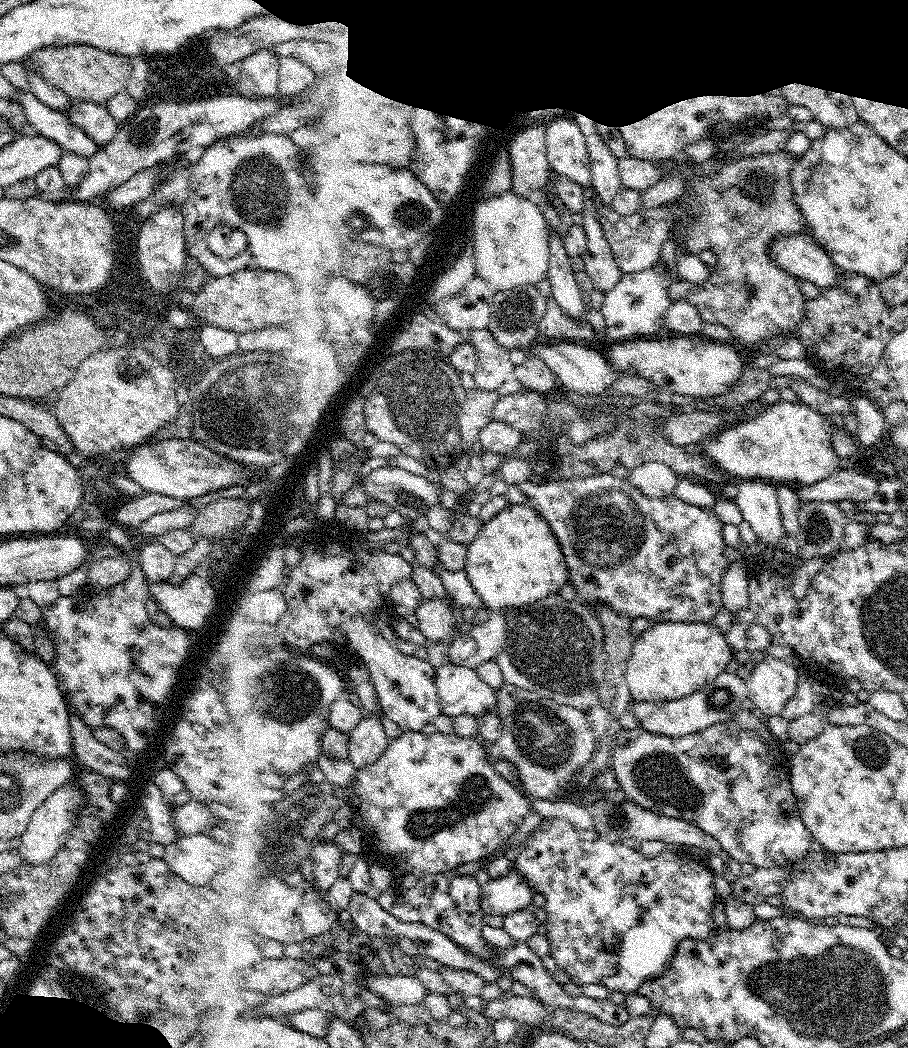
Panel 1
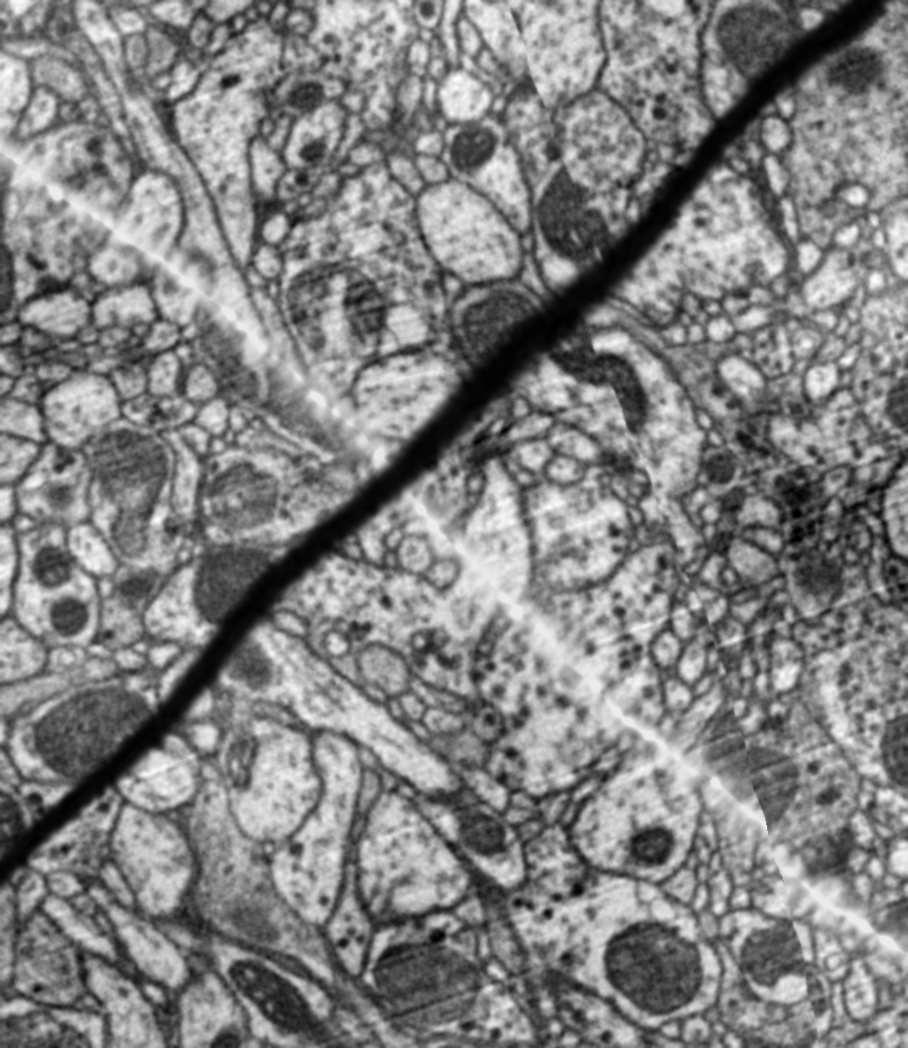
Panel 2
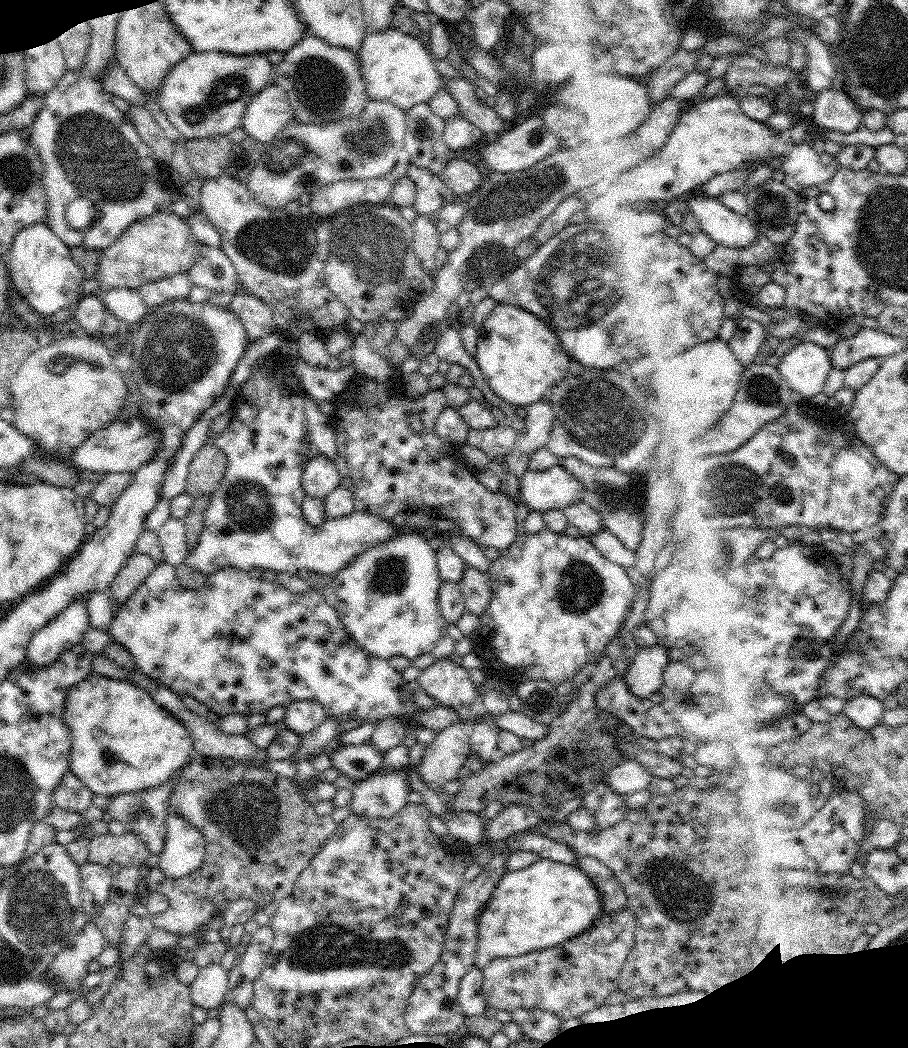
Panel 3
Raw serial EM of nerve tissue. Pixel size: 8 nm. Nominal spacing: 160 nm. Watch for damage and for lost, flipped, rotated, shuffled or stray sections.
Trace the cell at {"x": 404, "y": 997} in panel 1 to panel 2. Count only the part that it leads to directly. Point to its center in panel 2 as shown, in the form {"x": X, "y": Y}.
{"x": 822, "y": 379}

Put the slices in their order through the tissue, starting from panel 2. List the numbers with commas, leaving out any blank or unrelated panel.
2, 3, 1

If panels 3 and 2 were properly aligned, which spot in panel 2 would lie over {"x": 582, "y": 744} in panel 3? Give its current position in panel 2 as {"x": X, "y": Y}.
{"x": 774, "y": 440}

